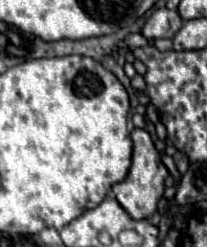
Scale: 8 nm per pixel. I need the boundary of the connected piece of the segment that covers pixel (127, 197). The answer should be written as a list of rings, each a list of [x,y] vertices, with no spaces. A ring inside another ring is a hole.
[[[132,130],[132,142],[134,142],[134,152],[132,152],[132,166],[130,166],[130,172],[126,176],[124,182],[118,182],[114,184],[112,192],[116,196],[116,200],[120,202],[120,206],[128,212],[128,216],[132,220],[146,220],[150,218],[154,212],[156,212],[156,206],[158,206],[158,200],[162,198],[164,194],[164,180],[168,176],[168,170],[166,166],[162,164],[160,160],[160,154],[158,150],[154,148],[154,142],[150,140],[148,132],[146,130]]]

